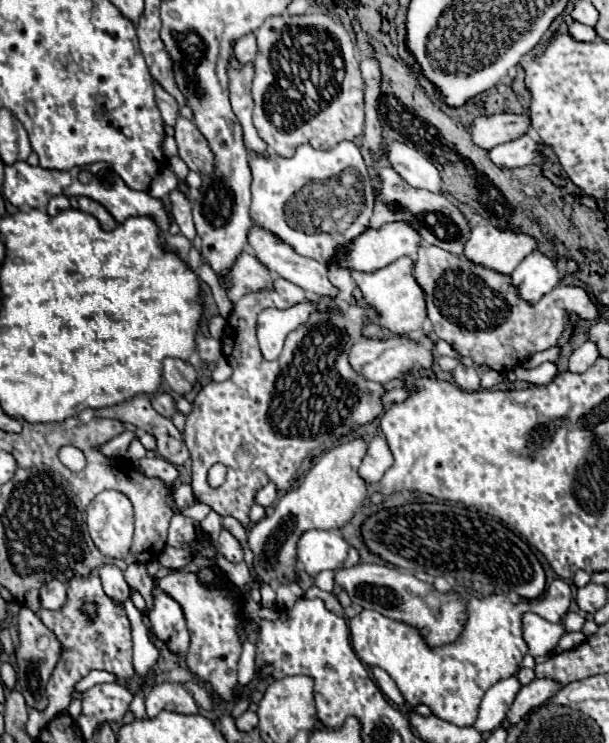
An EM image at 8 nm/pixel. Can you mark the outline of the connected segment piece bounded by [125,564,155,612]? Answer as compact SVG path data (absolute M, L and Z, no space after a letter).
M131 564L125 570L125 580L131 588L137 588L141 592L141 596L145 598L145 608L147 612L153 610L153 594L155 594L155 584L153 578L145 572L145 564Z

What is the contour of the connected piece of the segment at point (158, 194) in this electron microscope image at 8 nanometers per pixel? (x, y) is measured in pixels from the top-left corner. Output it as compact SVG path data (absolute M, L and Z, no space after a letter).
M165 168L161 174L157 174L157 178L153 178L147 194L153 198L165 198L165 196L169 196L169 192L173 192L177 188L177 184L179 184L177 176L169 168Z

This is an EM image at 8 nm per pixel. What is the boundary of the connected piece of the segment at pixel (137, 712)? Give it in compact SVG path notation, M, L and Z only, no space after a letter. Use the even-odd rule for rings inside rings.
M139 690L129 706L129 710L133 712L133 718L135 720L145 720L147 714L145 714L145 696L143 696L143 690Z

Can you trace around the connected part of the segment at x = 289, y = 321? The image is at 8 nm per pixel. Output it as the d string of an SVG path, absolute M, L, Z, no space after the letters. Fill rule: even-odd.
M321 298L317 304L297 304L287 310L267 308L261 312L257 324L257 338L261 344L261 354L267 360L277 360L283 348L283 342L291 330L305 324L309 312L313 310L327 310L331 298Z

